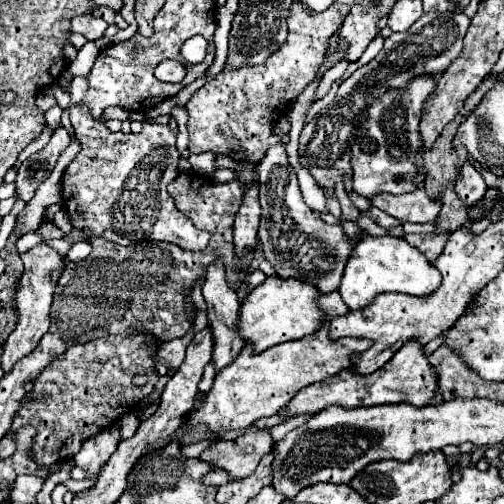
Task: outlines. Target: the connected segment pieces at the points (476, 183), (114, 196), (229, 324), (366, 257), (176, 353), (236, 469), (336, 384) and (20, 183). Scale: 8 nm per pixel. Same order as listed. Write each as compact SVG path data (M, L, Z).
M467 161L467 163L461 167L461 175L459 175L457 183L455 183L455 195L457 195L467 207L471 207L471 205L475 205L477 201L483 199L485 191L487 191L485 179L483 179L481 173Z
M77 103L71 107L71 125L83 149L63 173L61 199L67 211L69 223L73 225L71 233L63 235L63 239L67 239L69 243L77 243L77 241L91 243L91 239L95 237L105 237L107 241L113 241L119 245L135 245L139 241L155 239L155 241L175 243L187 251L201 251L207 247L209 233L195 229L193 221L187 215L183 215L179 209L175 209L173 197L167 193L167 185L179 175L177 173L179 151L175 147L175 133L167 125L145 123L143 131L137 135L123 133L123 131L109 133L107 125L103 121L93 119L91 109L87 109L87 105L83 103Z
M215 259L209 267L207 267L207 277L205 277L205 285L203 285L203 297L207 301L207 307L209 307L209 327L213 331L213 363L215 363L215 369L223 369L225 365L229 365L241 351L241 347L245 345L243 339L239 337L239 331L237 331L237 325L239 325L239 309L241 309L241 303L237 299L237 293L231 291L231 287L227 285L227 279L225 279L225 265L221 259Z
M363 235L359 245L351 251L351 257L345 265L343 279L339 285L341 297L349 309L363 309L369 305L379 293L405 293L413 297L427 297L441 285L441 273L435 269L425 253L419 253L413 245L409 245L401 237L373 237Z
M191 325L191 329L189 329L189 333L185 335L185 337L179 337L179 339L171 339L171 341L167 341L167 343L163 343L163 347L161 347L161 351L159 351L159 357L161 357L161 361L167 365L167 367L179 367L181 363L183 363L183 357L185 357L185 349L187 349L187 345L191 343L191 339L193 339L193 325Z
M251 427L233 441L217 441L201 453L201 459L215 465L217 469L229 471L231 479L243 479L255 471L261 457L271 453L273 437L269 429Z
M407 341L407 345L403 345L403 349L399 349L383 369L377 369L371 375L341 371L339 375L323 383L315 383L309 385L307 389L301 389L281 413L295 417L303 413L319 413L329 405L343 405L355 409L355 407L371 407L371 405L409 403L415 407L425 407L429 403L443 401L439 397L437 383L439 381L435 377L435 367L429 363L429 355L425 355L425 345L419 345L419 341Z
M57 127L51 141L37 151L33 157L21 163L17 173L17 193L23 201L29 201L35 193L35 189L51 175L59 153L69 145L69 133L65 127Z

